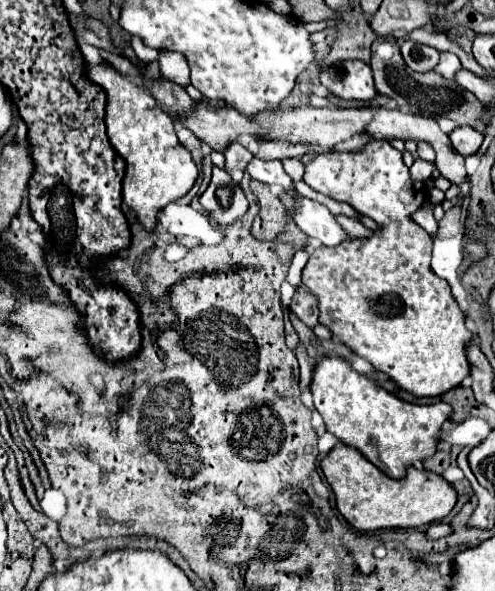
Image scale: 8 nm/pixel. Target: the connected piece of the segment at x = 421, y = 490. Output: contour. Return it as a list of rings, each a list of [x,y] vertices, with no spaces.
[[[337,443],[321,461],[321,469],[335,493],[339,513],[357,531],[375,529],[419,529],[433,521],[441,521],[457,503],[457,491],[443,475],[427,469],[409,467],[403,479],[391,479],[355,449]]]

